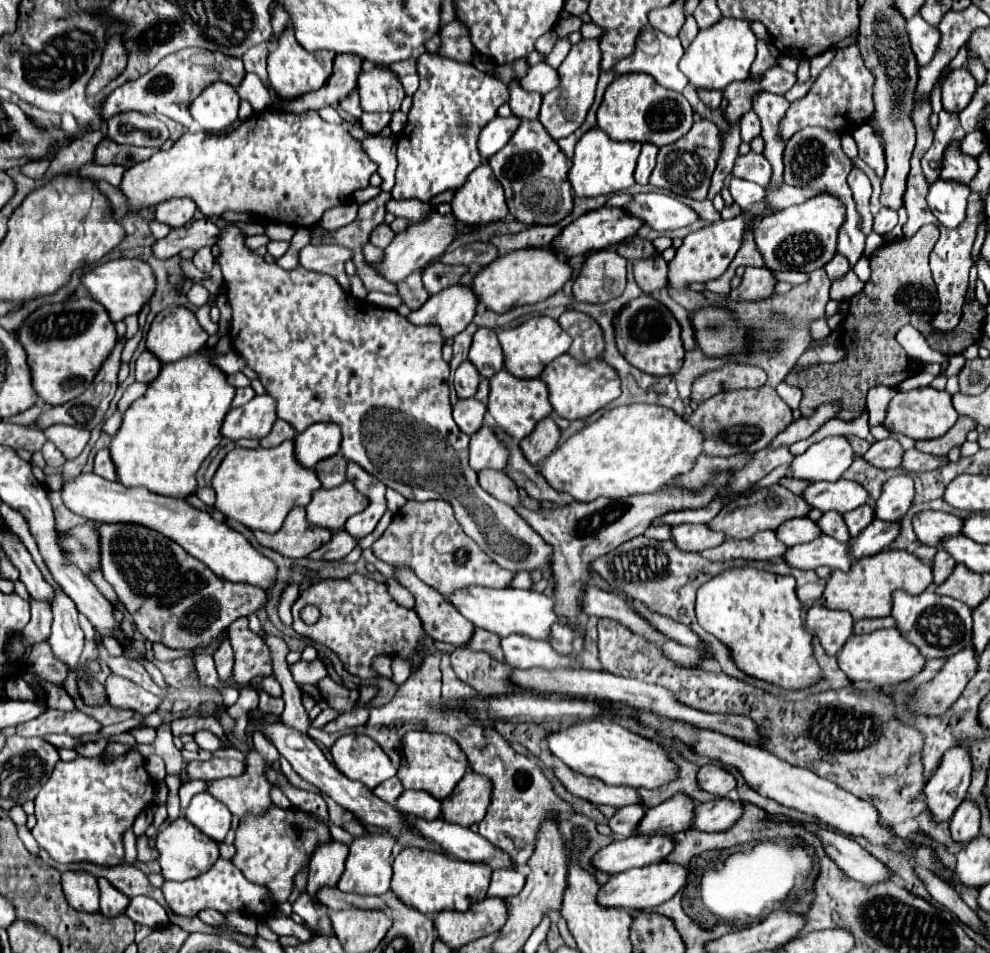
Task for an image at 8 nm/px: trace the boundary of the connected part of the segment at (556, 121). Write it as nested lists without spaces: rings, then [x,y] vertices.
[[[580,40],[578,44],[572,46],[570,54],[566,60],[560,64],[558,72],[562,74],[562,82],[558,88],[542,96],[542,108],[538,120],[542,126],[548,130],[548,134],[556,140],[570,136],[574,130],[578,130],[586,118],[586,112],[590,110],[594,102],[594,92],[596,92],[596,82],[600,76],[600,48],[598,40]]]

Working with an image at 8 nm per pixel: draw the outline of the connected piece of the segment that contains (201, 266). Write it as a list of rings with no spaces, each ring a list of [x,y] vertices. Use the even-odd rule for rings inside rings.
[[[206,246],[206,248],[196,250],[196,254],[194,254],[192,262],[194,262],[194,266],[196,266],[198,270],[208,272],[208,270],[212,268],[212,264],[214,264],[214,254],[212,254],[212,248],[210,248],[210,246]]]

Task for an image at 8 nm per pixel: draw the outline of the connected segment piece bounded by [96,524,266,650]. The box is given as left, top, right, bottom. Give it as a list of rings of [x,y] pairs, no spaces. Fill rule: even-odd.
[[[98,524],[96,530],[98,530],[98,534],[100,534],[100,568],[102,568],[102,572],[104,572],[104,578],[106,578],[106,582],[112,584],[112,588],[114,588],[118,600],[120,600],[120,602],[126,606],[126,610],[132,614],[136,628],[138,628],[148,640],[152,640],[152,642],[162,642],[162,644],[166,644],[168,648],[184,648],[184,650],[194,650],[194,648],[198,648],[198,646],[210,646],[212,640],[218,638],[236,618],[248,616],[248,614],[256,612],[256,610],[266,602],[266,592],[264,592],[264,590],[258,590],[256,586],[246,586],[246,584],[242,584],[242,582],[236,582],[236,584],[234,584],[234,582],[226,582],[224,578],[218,578],[204,562],[198,562],[198,560],[196,560],[194,556],[190,556],[180,544],[176,544],[176,542],[172,542],[170,538],[158,534],[156,530],[150,530],[150,528],[140,526],[140,524]]]

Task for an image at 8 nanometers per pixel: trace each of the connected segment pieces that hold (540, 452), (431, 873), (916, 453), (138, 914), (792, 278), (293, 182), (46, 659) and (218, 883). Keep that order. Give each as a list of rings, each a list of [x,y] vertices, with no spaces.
[[[546,418],[546,420],[538,422],[534,432],[520,442],[520,450],[524,452],[526,460],[532,466],[536,466],[536,464],[544,462],[556,450],[558,438],[560,438],[558,426],[550,418]]]
[[[404,848],[394,858],[392,868],[394,868],[392,876],[394,896],[422,914],[438,914],[442,910],[456,910],[456,912],[470,910],[472,904],[482,902],[486,898],[492,874],[490,866],[478,866],[472,862],[454,860],[450,856],[420,848]]]
[[[912,448],[912,450],[906,450],[902,468],[910,470],[910,472],[926,472],[932,468],[940,468],[942,464],[948,464],[948,456],[938,458],[938,456],[932,456],[932,454],[926,454],[926,452]]]
[[[136,896],[130,900],[126,908],[126,916],[138,924],[158,928],[162,924],[168,924],[168,914],[166,910],[150,896]]]
[[[774,272],[778,281],[789,282],[793,285],[799,285],[807,281],[808,277],[802,272]]]
[[[266,108],[248,120],[242,120],[230,132],[182,134],[170,150],[160,150],[146,162],[128,168],[122,180],[122,192],[128,196],[128,210],[134,212],[176,196],[188,196],[204,216],[248,212],[270,222],[282,222],[294,228],[312,228],[320,222],[326,210],[346,204],[356,190],[366,188],[376,168],[376,162],[372,162],[362,150],[360,140],[354,140],[342,124],[322,120],[317,111],[294,114]]]
[[[48,640],[32,646],[30,666],[32,666],[32,672],[36,672],[36,674],[42,676],[42,680],[46,680],[50,684],[58,684],[58,686],[62,686],[64,680],[66,680],[66,676],[70,674],[68,664],[64,664],[62,660],[58,660],[54,656]]]
[[[218,858],[206,874],[202,874],[194,880],[164,882],[162,892],[164,892],[166,904],[170,906],[170,910],[180,916],[196,916],[200,910],[214,908],[224,914],[238,910],[238,912],[244,912],[256,920],[268,920],[276,908],[276,900],[266,886],[246,880],[244,874],[230,860],[224,860],[224,858]]]

